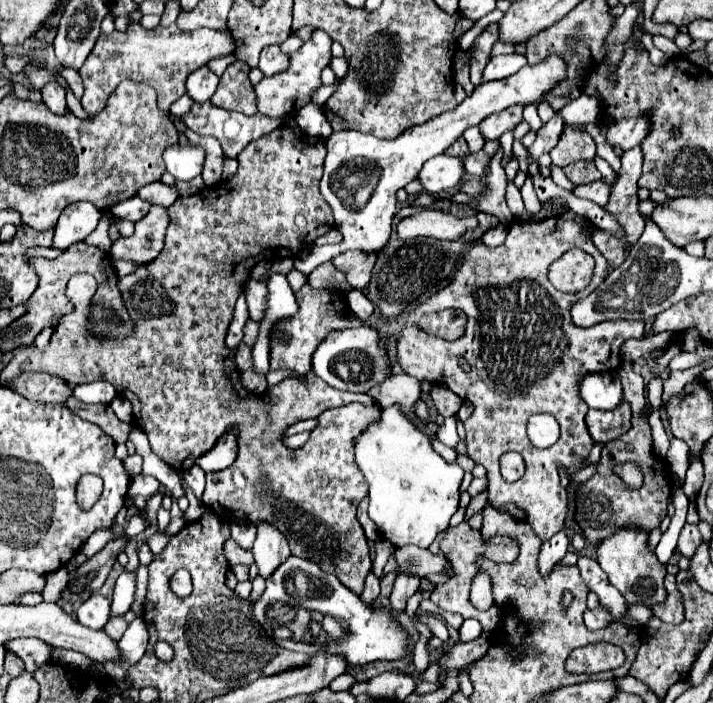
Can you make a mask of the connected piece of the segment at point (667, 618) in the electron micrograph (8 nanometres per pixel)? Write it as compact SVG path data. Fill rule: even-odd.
M667 574L664 579L668 597L662 604L651 607L653 615L666 623L679 624L684 620L684 606L682 595L676 587L676 577Z

